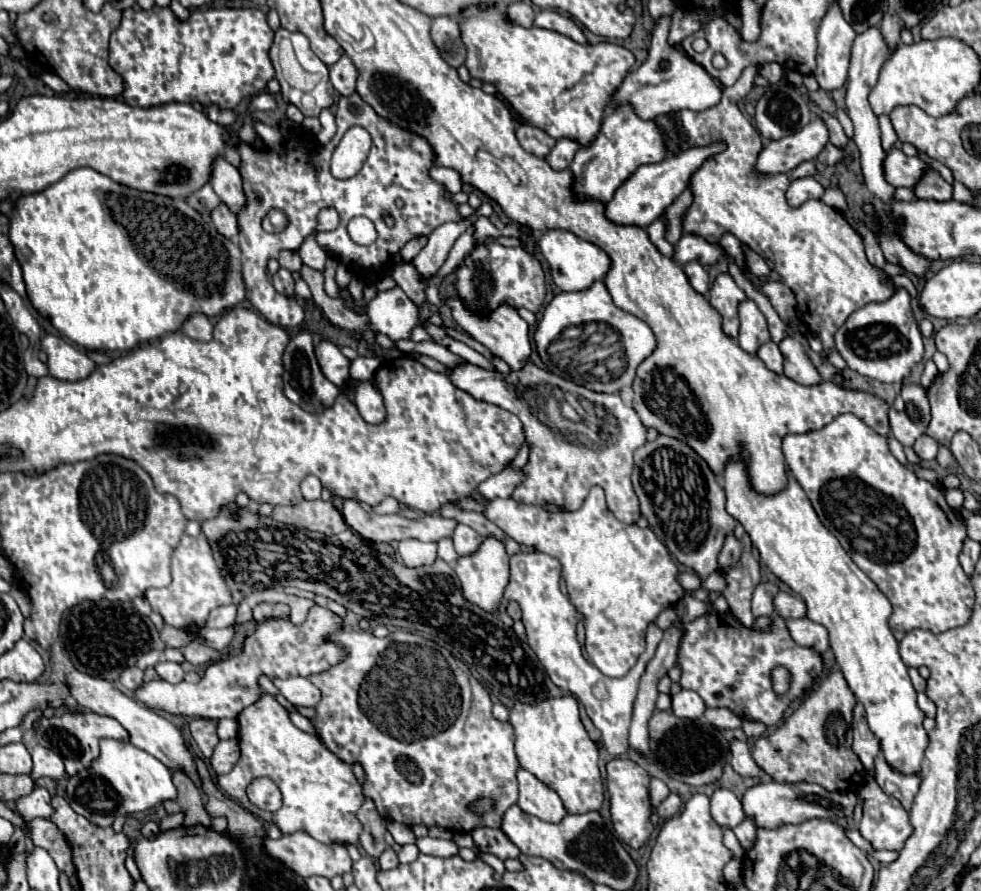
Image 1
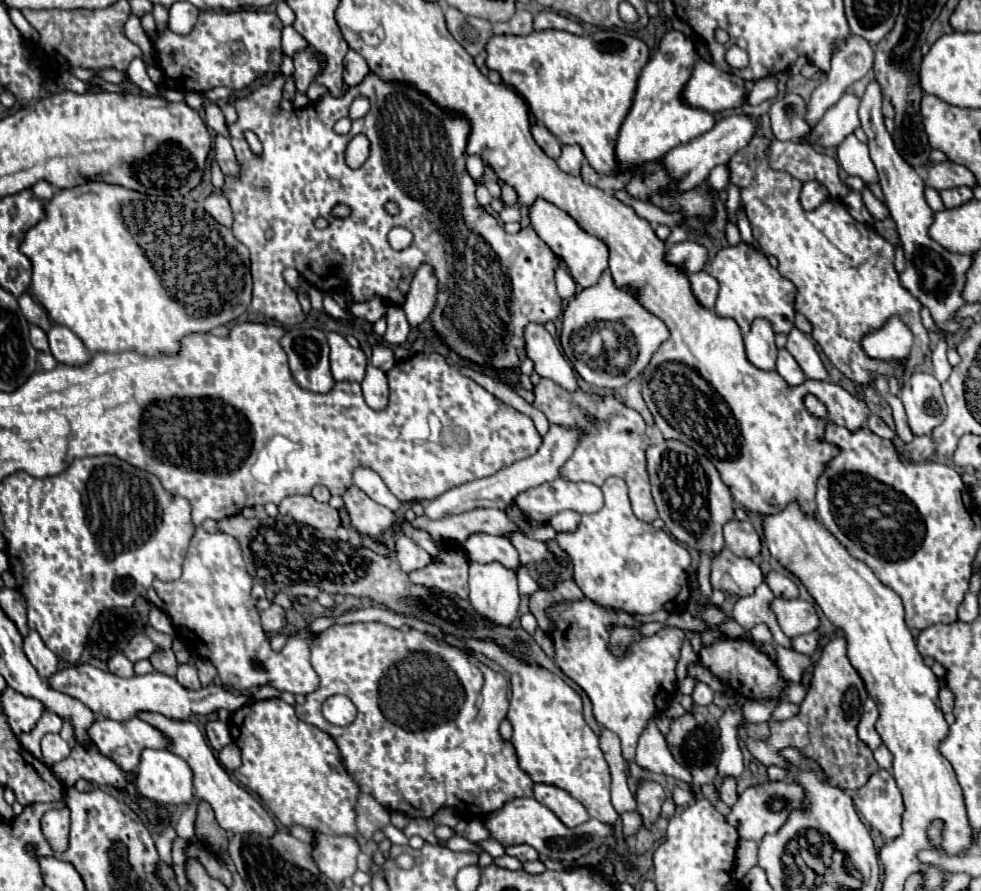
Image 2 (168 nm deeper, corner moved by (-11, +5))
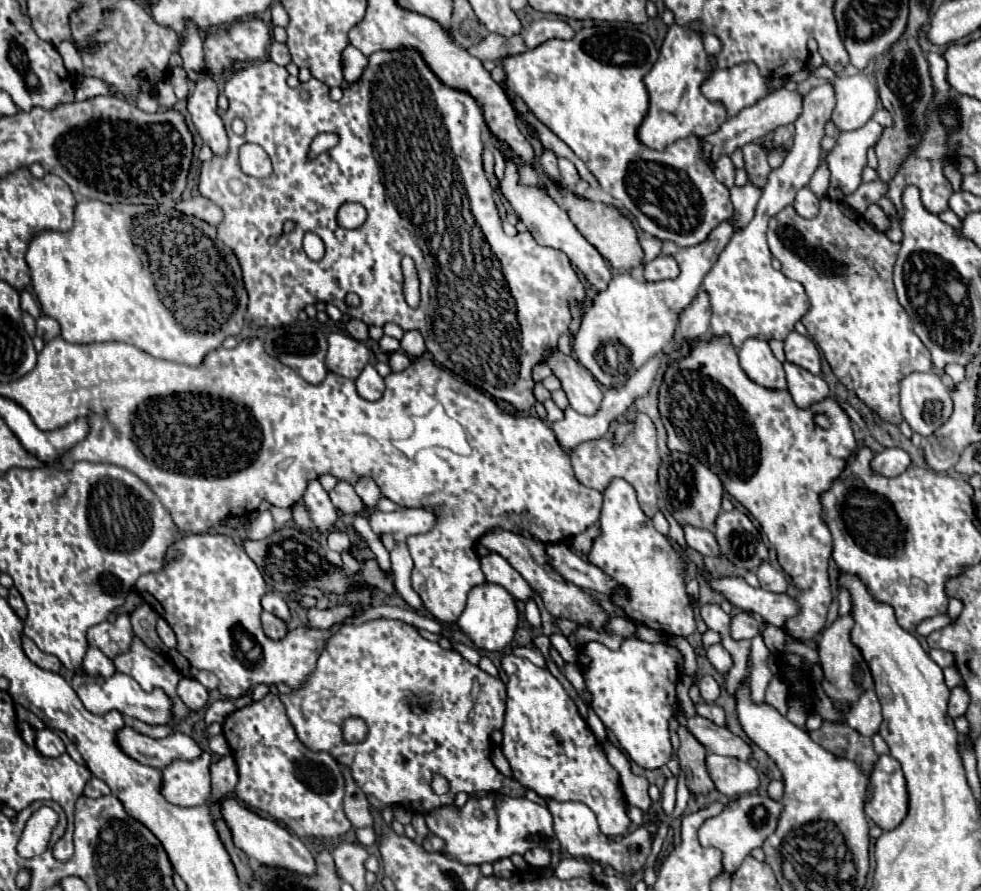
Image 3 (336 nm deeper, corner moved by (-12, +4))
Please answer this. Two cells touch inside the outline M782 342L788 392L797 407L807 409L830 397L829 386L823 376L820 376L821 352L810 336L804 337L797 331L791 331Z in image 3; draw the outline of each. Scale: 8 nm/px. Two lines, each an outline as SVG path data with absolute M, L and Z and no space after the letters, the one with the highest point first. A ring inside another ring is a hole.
M791 331L782 342L784 343L786 362L798 365L813 375L820 375L821 352L810 336L804 337L797 331Z
M789 362L784 363L784 370L788 392L800 409L807 409L810 405L830 397L829 386L823 376L813 375L806 369Z

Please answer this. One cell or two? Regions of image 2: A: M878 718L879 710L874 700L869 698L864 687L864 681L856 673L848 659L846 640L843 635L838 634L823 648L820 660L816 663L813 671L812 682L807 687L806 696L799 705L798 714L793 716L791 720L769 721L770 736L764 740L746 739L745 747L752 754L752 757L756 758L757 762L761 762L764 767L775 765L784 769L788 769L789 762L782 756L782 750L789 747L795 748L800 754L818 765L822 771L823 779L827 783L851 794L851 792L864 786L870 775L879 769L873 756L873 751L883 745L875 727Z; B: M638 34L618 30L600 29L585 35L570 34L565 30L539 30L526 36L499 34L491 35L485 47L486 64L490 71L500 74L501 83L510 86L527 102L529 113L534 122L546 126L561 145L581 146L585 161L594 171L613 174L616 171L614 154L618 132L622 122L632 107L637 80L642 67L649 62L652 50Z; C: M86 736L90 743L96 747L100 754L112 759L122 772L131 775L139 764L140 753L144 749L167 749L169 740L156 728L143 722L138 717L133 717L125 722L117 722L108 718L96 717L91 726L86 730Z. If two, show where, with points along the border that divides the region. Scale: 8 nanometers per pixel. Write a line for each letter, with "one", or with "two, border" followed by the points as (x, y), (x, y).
A: two, border (868, 696), (863, 703), (856, 732), (857, 736), (872, 751)
B: one
C: one

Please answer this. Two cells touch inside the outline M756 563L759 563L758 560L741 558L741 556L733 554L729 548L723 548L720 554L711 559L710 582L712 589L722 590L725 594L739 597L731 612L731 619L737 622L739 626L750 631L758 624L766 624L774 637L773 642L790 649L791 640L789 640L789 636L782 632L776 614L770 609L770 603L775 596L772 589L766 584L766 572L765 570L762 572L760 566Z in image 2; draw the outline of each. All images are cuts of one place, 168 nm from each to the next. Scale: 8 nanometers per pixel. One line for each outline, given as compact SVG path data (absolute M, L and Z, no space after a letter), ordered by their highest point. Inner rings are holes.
M725 547L711 559L710 582L712 589L722 590L731 596L751 596L765 581L758 560L741 558Z
M764 581L751 596L739 597L731 612L731 619L747 631L758 624L766 624L774 637L773 642L790 649L791 640L782 632L776 614L770 609L773 598L772 589Z

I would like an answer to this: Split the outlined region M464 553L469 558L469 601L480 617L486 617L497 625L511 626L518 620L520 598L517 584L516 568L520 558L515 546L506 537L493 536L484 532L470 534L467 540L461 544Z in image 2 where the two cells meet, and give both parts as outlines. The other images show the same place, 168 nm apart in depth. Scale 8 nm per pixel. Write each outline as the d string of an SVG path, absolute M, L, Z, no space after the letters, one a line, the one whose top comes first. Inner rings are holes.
M476 532L470 534L461 547L471 562L486 564L497 561L509 569L516 569L520 563L516 547L506 537Z
M469 561L469 601L480 617L486 617L497 625L511 626L518 620L520 604L517 572L500 562L486 564Z

